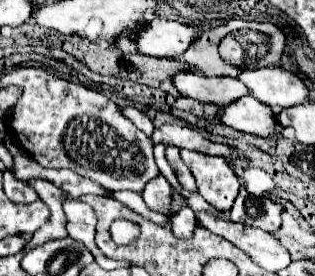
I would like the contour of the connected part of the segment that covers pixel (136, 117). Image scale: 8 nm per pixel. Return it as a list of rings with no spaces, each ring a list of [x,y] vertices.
[[[126,107],[126,109],[122,109],[122,113],[124,113],[124,117],[128,117],[142,133],[146,133],[148,137],[152,135],[154,125],[152,125],[152,121],[150,121],[142,111],[138,111],[138,109],[134,109],[134,107]]]

